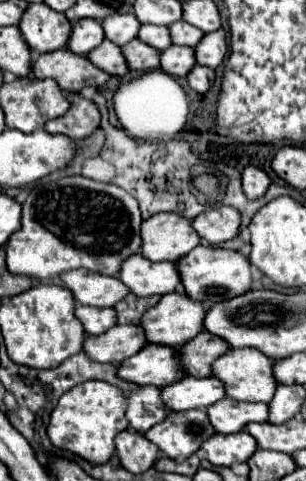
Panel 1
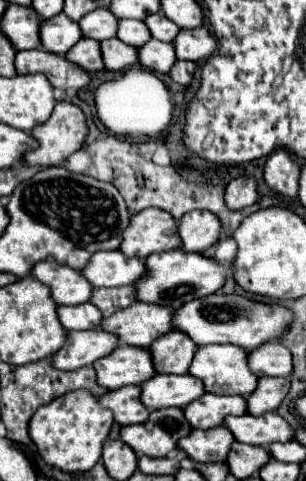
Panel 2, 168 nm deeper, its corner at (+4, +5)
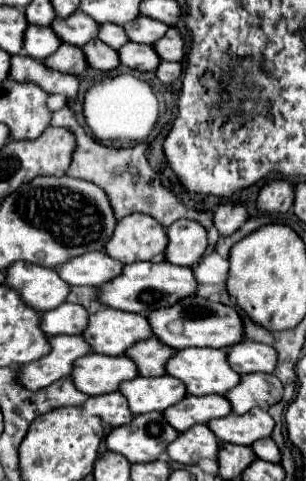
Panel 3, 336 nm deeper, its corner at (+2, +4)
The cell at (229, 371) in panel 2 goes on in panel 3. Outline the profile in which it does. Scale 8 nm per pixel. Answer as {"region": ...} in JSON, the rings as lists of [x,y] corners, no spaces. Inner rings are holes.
{"region":[[[177,350],[167,360],[165,372],[179,378],[185,384],[187,394],[193,396],[225,394],[239,384],[239,374],[229,368],[225,350]]]}

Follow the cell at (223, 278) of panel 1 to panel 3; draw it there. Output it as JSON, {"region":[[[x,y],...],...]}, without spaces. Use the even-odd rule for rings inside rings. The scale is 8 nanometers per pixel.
{"region":[[[133,262],[133,266],[125,266],[123,272],[113,278],[113,282],[105,282],[105,286],[97,286],[97,300],[115,310],[133,312],[133,314],[149,314],[161,306],[171,306],[185,296],[195,294],[197,282],[191,268],[173,266],[169,262]]]}

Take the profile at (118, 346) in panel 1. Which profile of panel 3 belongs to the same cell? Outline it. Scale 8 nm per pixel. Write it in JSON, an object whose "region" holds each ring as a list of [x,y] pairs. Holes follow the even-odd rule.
{"region":[[[53,336],[49,338],[49,344],[51,352],[47,356],[21,366],[17,372],[17,380],[27,390],[35,392],[69,376],[73,362],[89,352],[89,344],[83,336]]]}

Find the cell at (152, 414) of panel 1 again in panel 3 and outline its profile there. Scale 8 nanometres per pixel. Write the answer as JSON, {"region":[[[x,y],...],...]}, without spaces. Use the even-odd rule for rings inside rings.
{"region":[[[109,392],[109,394],[101,394],[101,396],[89,396],[87,402],[81,406],[81,410],[85,414],[91,416],[99,416],[103,422],[107,422],[109,426],[123,426],[125,422],[129,424],[133,414],[129,412],[127,400],[121,398],[121,392]]]}

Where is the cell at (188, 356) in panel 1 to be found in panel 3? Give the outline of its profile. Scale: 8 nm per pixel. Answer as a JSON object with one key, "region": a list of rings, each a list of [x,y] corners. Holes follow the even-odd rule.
{"region":[[[149,336],[145,342],[137,342],[137,346],[131,346],[125,352],[127,358],[133,358],[133,362],[137,362],[137,372],[141,376],[163,376],[165,362],[169,360],[171,354],[173,350],[157,342],[157,338],[153,336]]]}

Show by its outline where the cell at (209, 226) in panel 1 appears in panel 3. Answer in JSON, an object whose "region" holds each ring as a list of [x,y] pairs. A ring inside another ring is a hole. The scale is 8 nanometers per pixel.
{"region":[[[185,218],[177,220],[167,228],[167,238],[169,238],[169,244],[165,248],[165,260],[175,266],[193,266],[207,250],[207,232],[195,220],[185,220]]]}

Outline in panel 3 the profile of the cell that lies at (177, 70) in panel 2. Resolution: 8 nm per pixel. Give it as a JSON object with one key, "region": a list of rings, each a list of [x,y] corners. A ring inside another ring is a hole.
{"region":[[[159,62],[155,74],[163,84],[171,84],[181,76],[181,64],[179,62]]]}

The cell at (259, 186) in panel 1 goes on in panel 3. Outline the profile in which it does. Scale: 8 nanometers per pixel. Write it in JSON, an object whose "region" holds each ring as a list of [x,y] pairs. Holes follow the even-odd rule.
{"region":[[[219,204],[213,216],[213,226],[221,236],[231,236],[247,220],[247,210],[241,204]]]}

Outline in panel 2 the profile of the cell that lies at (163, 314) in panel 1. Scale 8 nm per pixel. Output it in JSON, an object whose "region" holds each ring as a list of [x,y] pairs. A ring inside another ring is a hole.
{"region":[[[135,301],[127,309],[117,311],[115,315],[103,319],[101,329],[117,333],[121,341],[135,347],[151,347],[155,339],[163,333],[171,333],[171,309],[169,305],[147,305]]]}

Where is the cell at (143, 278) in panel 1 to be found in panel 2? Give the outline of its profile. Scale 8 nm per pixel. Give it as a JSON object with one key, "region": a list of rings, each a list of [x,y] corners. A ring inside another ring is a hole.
{"region":[[[99,251],[91,257],[87,269],[83,269],[83,275],[95,287],[135,285],[141,277],[145,277],[145,273],[145,261],[127,259],[119,251]]]}

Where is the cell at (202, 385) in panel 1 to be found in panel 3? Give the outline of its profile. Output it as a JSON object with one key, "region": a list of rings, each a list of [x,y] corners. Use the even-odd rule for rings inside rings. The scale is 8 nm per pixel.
{"region":[[[137,376],[119,386],[119,392],[127,398],[129,410],[133,414],[145,412],[163,412],[165,408],[177,404],[185,398],[185,386],[173,376],[143,378]]]}

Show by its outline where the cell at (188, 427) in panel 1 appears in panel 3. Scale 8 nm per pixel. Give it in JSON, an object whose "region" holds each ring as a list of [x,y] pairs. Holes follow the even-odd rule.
{"region":[[[147,412],[135,416],[125,426],[113,428],[105,436],[105,444],[107,450],[125,456],[131,464],[153,462],[177,434],[179,432],[167,424],[161,412]]]}

